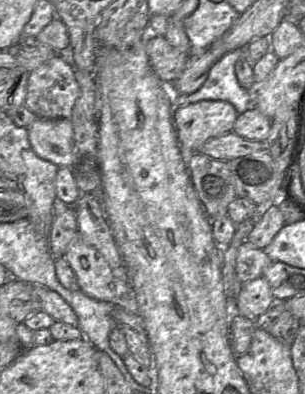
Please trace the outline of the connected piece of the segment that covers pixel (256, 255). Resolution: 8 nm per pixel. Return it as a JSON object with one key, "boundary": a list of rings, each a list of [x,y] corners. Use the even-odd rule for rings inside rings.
{"boundary":[[[246,240],[239,246],[236,257],[236,273],[244,284],[262,276],[273,261],[264,252]]]}

